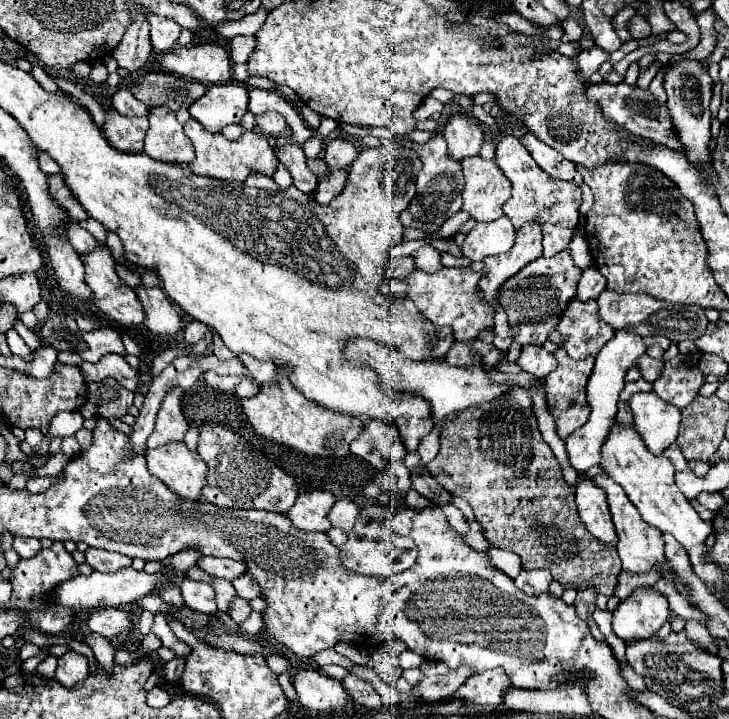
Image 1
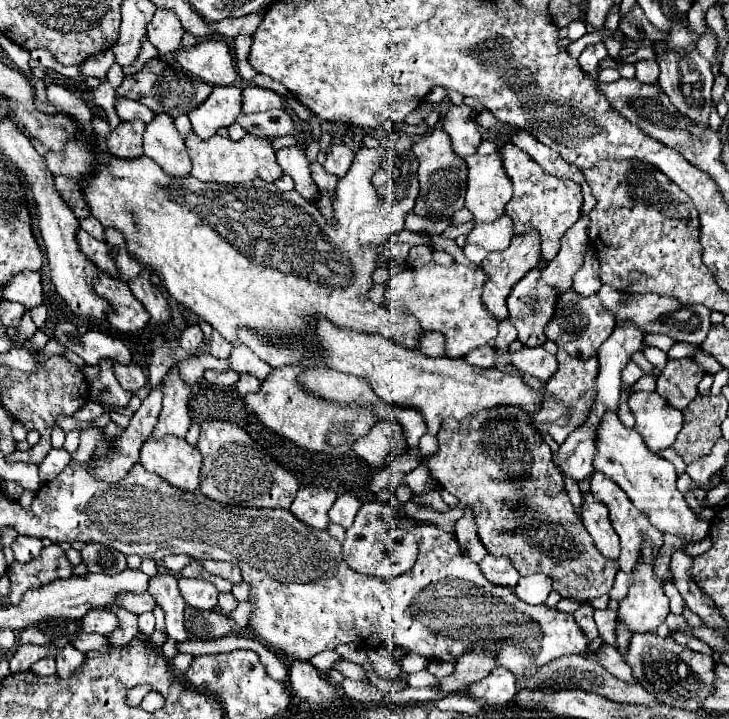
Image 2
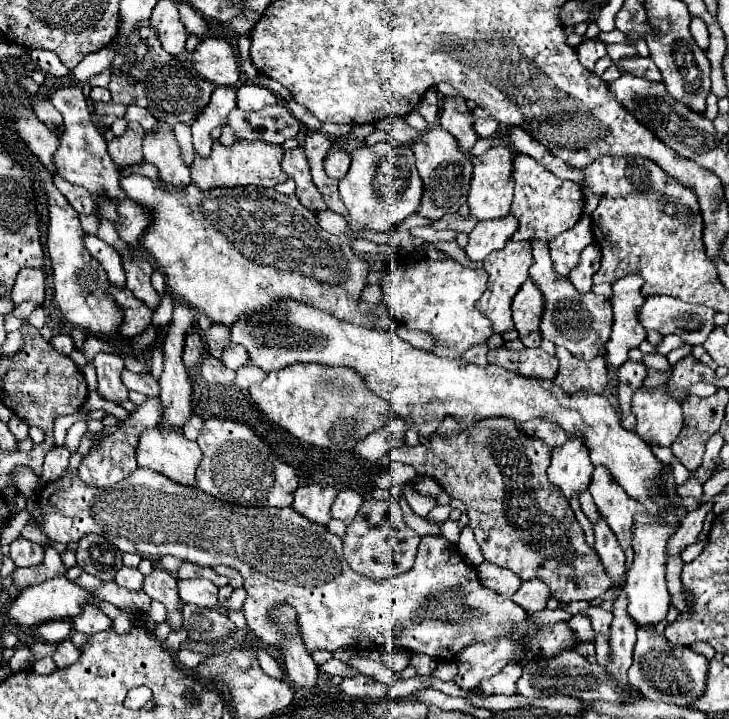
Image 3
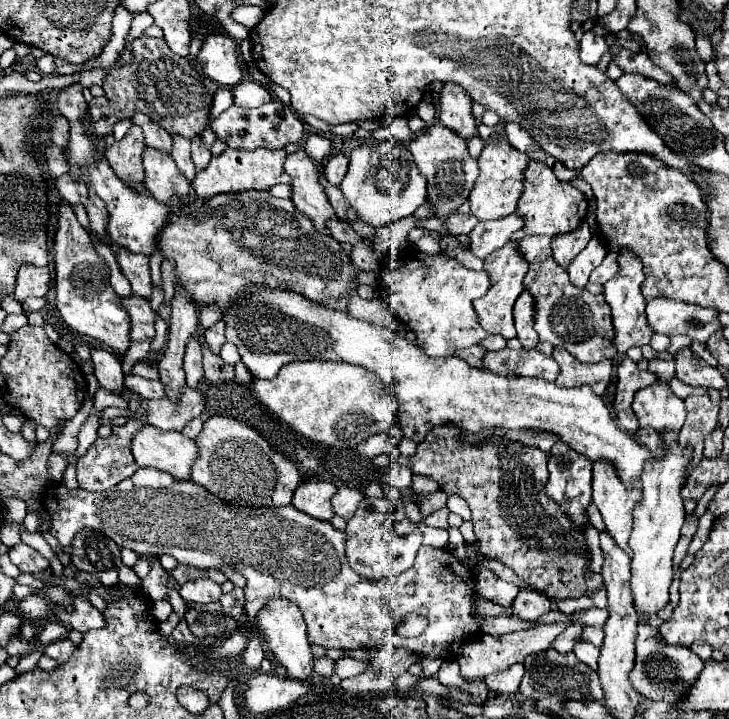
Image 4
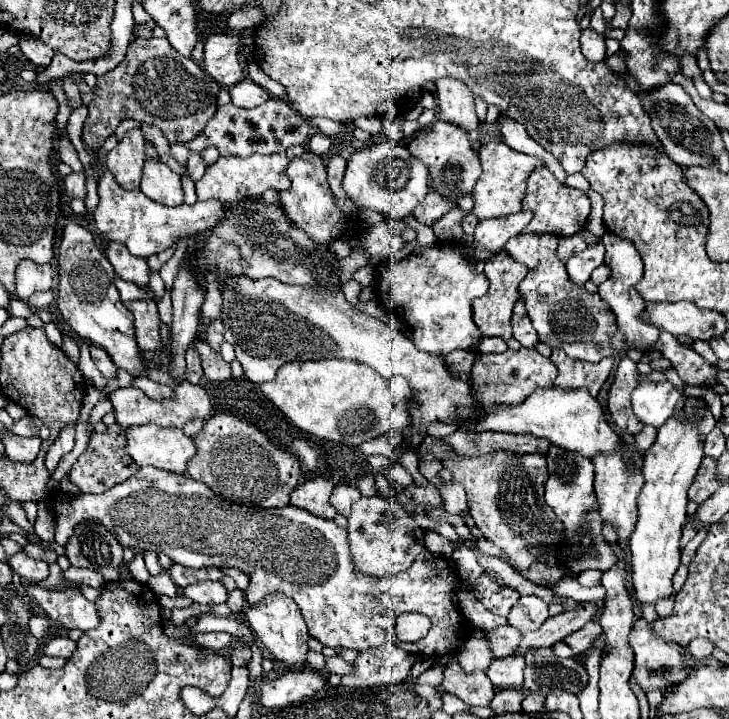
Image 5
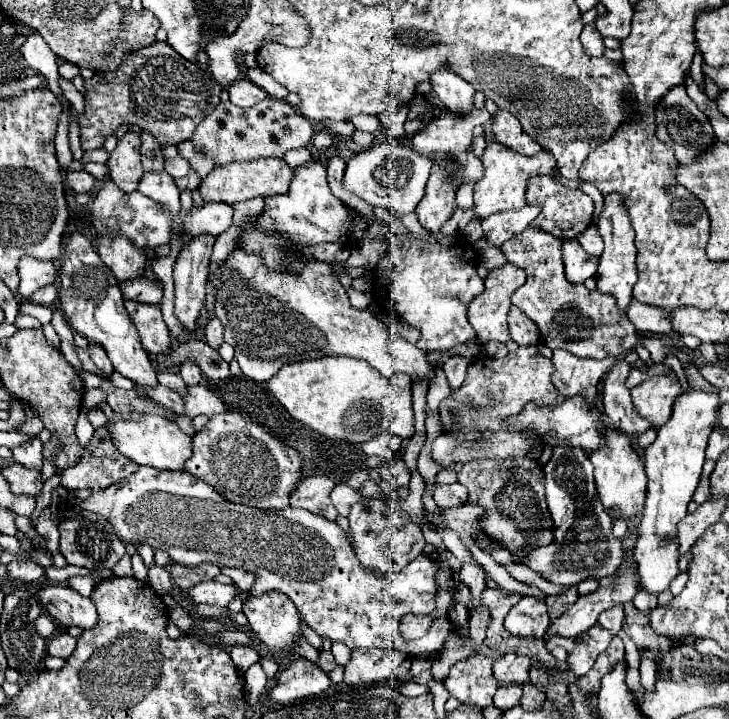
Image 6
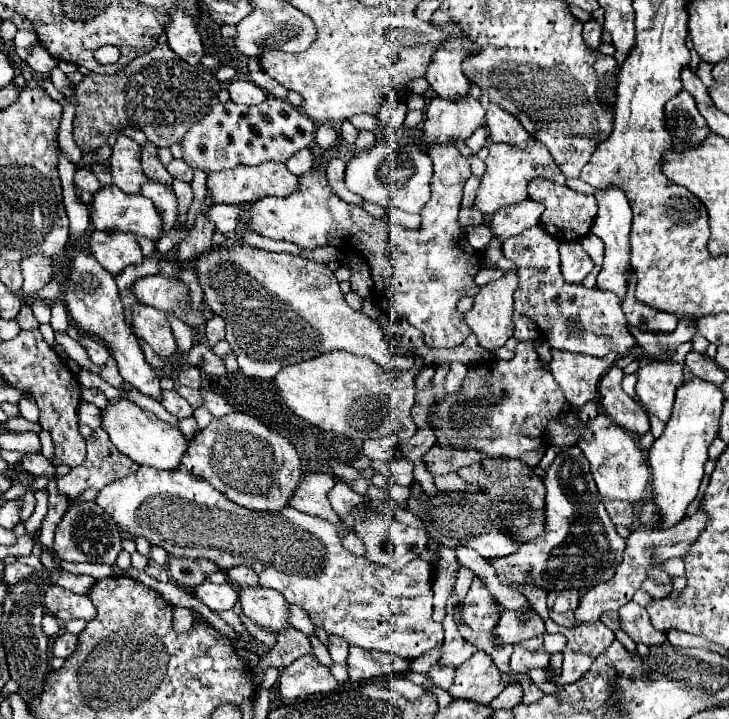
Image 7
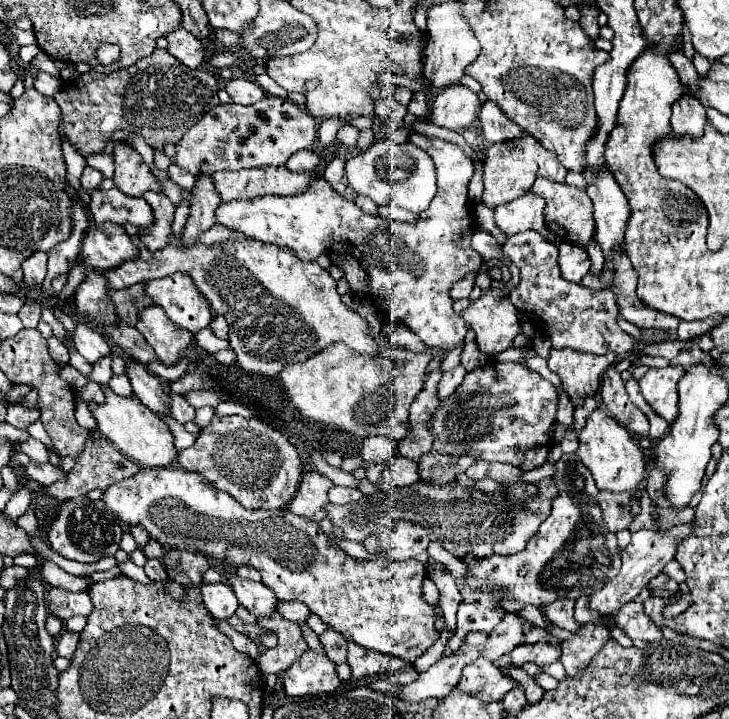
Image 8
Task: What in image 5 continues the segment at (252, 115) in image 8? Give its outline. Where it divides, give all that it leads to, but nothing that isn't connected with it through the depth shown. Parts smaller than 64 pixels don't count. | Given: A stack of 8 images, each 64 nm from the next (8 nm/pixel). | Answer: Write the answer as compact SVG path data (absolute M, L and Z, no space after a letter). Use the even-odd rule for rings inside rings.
M270 98L268 102L252 110L226 104L222 110L216 110L214 118L206 124L204 134L208 136L210 146L216 146L222 156L226 154L250 156L254 152L276 154L276 152L284 152L288 146L304 144L310 134L310 122L300 114L296 114L296 110L284 100Z

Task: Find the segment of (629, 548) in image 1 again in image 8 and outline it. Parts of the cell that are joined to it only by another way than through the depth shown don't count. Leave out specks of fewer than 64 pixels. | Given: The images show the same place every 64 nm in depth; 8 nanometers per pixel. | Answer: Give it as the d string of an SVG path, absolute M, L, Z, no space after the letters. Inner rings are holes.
M596 410L588 420L584 430L580 432L580 460L590 468L596 486L600 490L612 492L612 494L636 494L638 486L644 482L644 474L646 474L646 462L644 462L644 454L638 448L638 444L632 440L632 436L628 434L628 430L624 426L618 426L618 422L614 422L614 418L610 418L610 414L606 414L604 410Z

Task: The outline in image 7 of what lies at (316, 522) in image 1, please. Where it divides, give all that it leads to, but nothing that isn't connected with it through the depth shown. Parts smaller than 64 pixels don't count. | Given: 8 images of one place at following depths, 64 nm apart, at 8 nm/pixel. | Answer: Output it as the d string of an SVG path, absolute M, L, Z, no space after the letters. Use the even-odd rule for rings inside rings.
M308 474L308 476L304 476L304 480L298 484L294 496L290 498L290 506L300 512L320 516L320 518L340 526L340 518L332 510L330 500L328 500L328 492L334 488L334 484L336 482L330 474Z

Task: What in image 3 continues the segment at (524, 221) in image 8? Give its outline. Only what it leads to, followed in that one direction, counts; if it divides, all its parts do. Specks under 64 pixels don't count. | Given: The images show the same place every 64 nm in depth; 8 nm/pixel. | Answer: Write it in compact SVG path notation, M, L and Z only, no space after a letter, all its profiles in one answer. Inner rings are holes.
M504 216L490 222L478 222L468 234L466 256L472 262L482 262L490 252L500 250L516 232L518 222L512 216Z

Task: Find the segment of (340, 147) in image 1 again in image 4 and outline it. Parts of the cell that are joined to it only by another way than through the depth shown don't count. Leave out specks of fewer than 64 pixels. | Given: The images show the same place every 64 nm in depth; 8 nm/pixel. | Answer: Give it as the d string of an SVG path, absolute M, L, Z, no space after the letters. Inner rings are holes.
M334 154L330 156L330 160L324 164L324 174L332 184L340 184L342 178L346 176L348 170L348 158L344 154Z

